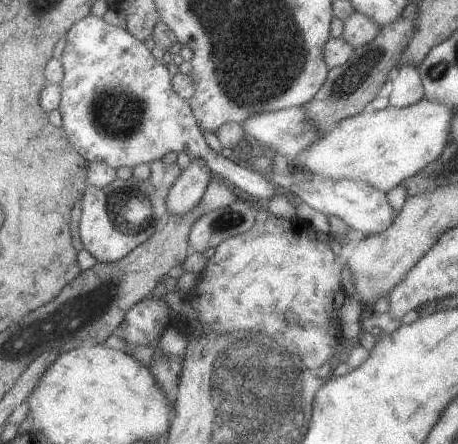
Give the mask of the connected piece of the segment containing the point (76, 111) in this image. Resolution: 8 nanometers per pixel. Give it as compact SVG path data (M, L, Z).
M87 16L67 29L62 61L65 68L65 79L61 84L63 97L59 108L62 128L67 132L74 150L86 162L105 162L112 168L125 166L134 169L144 163L151 165L168 152L184 153L191 159L204 160L214 175L230 181L247 198L257 200L260 204L283 195L283 190L291 193L262 172L234 158L224 158L221 154L216 154L207 143L189 101L174 90L172 73L168 71L168 67L154 57L144 41L137 39L126 28L107 23L102 16Z

